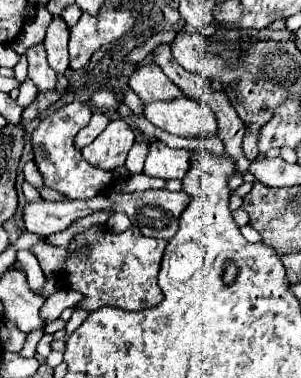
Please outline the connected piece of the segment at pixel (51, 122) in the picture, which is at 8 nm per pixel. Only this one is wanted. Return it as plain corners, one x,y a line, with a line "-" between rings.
70,102
70,104
62,106
60,110
52,112
48,118
44,118
40,122
40,126
32,132
34,160
38,164
38,170
44,176
46,186
62,192
70,200
72,198
92,198
98,192
104,192
112,180
112,172
90,166
82,158
80,150
74,148
74,136
88,124
90,118
92,118
92,108
86,102

